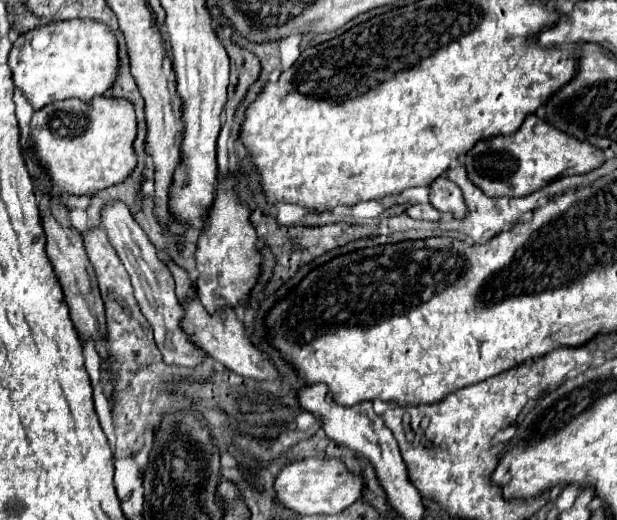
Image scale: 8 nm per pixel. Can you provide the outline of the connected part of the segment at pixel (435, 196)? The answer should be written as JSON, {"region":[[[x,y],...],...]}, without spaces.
{"region":[[[442,176],[430,184],[430,202],[436,210],[444,214],[452,214],[454,218],[464,218],[468,210],[466,204],[462,202],[460,188]]]}

